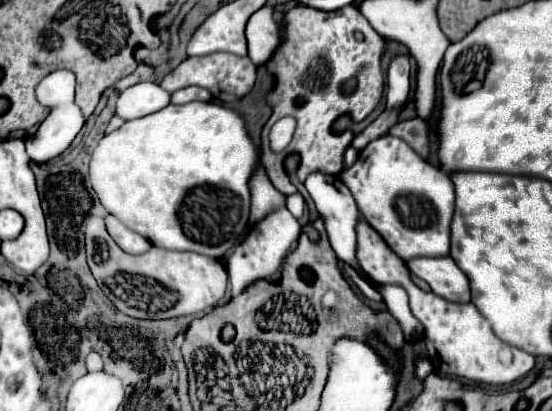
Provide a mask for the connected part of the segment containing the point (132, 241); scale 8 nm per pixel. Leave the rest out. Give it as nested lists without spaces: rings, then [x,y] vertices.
[[[113,215],[105,217],[105,225],[107,225],[107,233],[111,233],[111,237],[117,241],[117,245],[131,255],[139,255],[145,253],[147,249],[151,249],[151,243],[147,239],[143,239],[141,235],[133,233],[131,229],[127,229],[119,219],[115,219]]]

